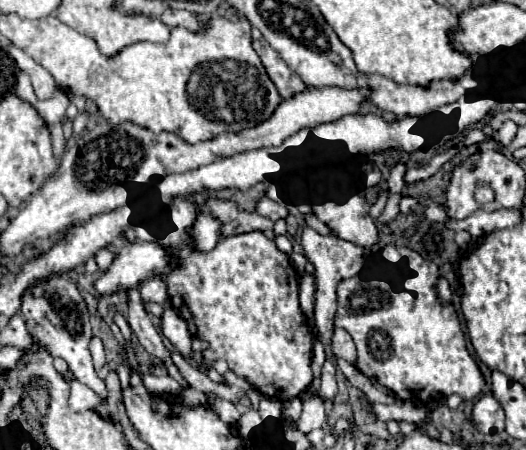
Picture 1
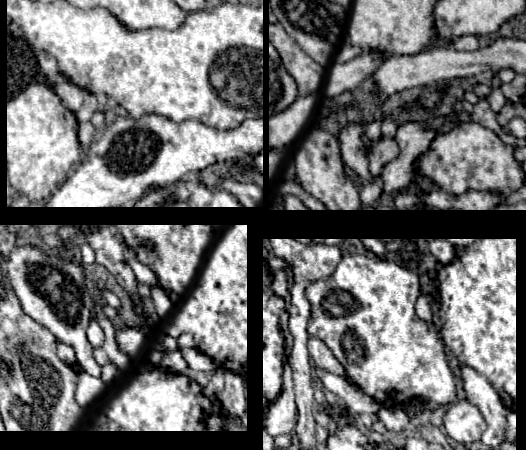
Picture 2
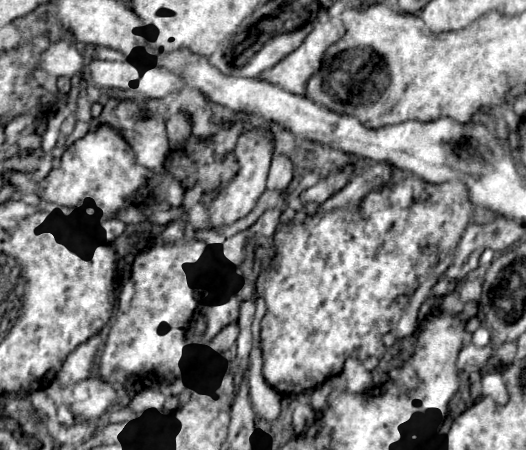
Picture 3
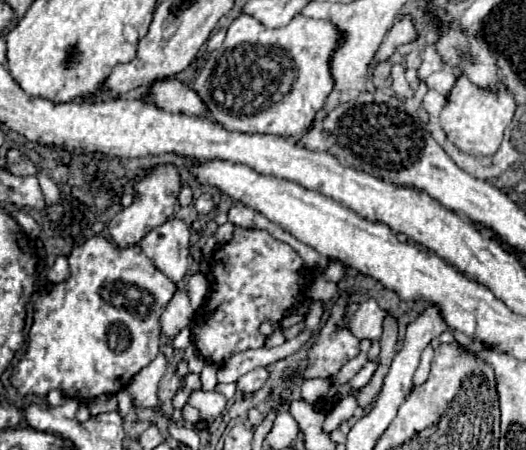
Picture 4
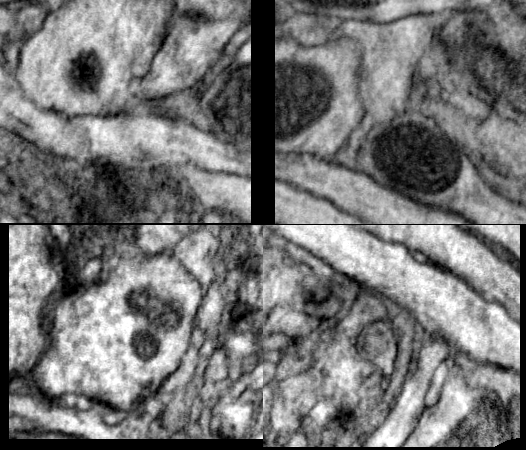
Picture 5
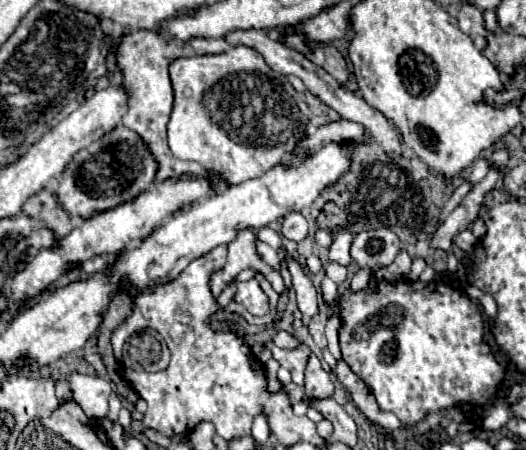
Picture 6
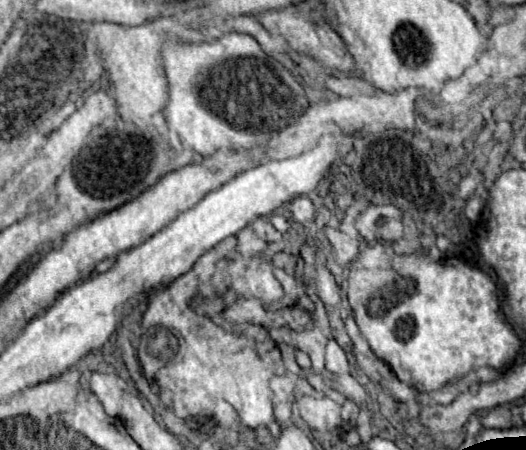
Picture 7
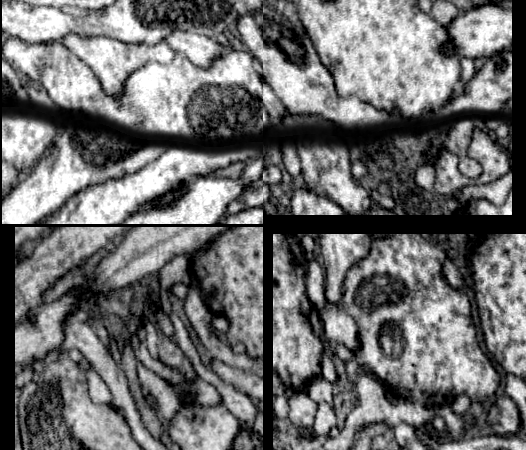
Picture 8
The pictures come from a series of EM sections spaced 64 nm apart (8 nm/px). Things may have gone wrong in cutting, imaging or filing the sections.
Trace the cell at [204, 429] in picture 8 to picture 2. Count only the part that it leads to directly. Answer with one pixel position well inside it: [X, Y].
[161, 412]

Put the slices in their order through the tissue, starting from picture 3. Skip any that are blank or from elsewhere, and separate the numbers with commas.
3, 2, 1, 8, 4, 5, 7, 6

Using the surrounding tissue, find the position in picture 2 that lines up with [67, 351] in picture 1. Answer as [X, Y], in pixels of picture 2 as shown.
[69, 342]

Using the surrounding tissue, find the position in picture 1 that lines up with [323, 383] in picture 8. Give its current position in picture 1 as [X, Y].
[313, 387]

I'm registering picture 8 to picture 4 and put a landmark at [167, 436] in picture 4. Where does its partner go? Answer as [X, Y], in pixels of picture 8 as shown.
[351, 449]

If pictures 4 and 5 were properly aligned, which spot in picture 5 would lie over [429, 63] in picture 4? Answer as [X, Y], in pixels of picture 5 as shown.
[466, 85]

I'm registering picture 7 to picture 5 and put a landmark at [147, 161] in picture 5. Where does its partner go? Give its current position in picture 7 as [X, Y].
[359, 139]

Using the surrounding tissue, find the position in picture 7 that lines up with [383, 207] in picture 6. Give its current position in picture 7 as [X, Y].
[389, 184]

